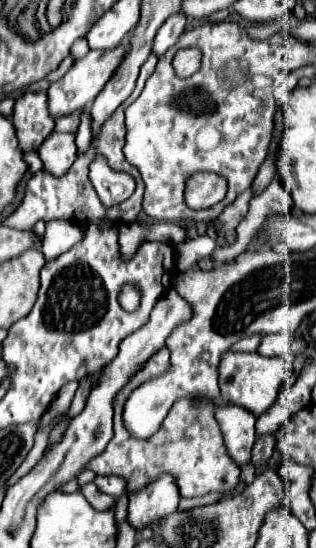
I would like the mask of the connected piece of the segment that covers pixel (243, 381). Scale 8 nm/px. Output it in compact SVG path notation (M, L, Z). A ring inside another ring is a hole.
M226 352L218 364L218 382L222 390L222 398L238 404L242 408L250 408L254 416L260 416L274 404L282 382L288 378L288 372L284 368L284 360L274 356L262 356L258 352Z

